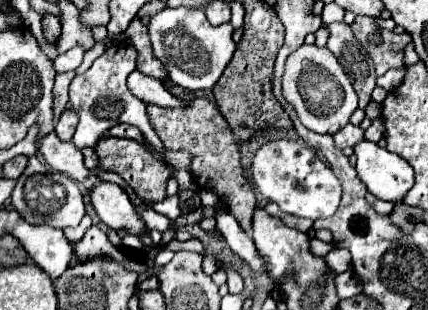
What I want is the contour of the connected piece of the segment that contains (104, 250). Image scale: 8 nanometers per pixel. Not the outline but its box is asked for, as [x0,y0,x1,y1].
[76,227,148,274]

